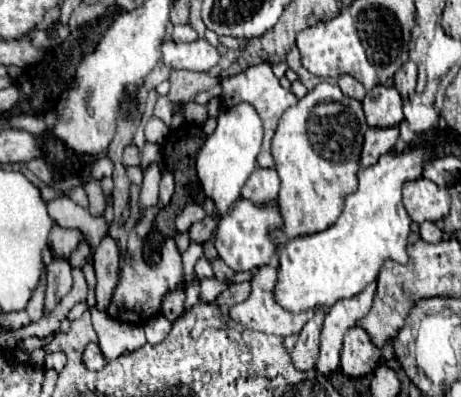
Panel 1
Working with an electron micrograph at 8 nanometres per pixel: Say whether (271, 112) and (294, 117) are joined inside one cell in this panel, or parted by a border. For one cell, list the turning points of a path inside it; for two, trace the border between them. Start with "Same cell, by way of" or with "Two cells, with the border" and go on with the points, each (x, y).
Two cells, with the border (275, 167), (271, 146), (279, 118), (281, 118), (283, 112), (287, 111), (287, 108), (295, 106), (298, 99)

